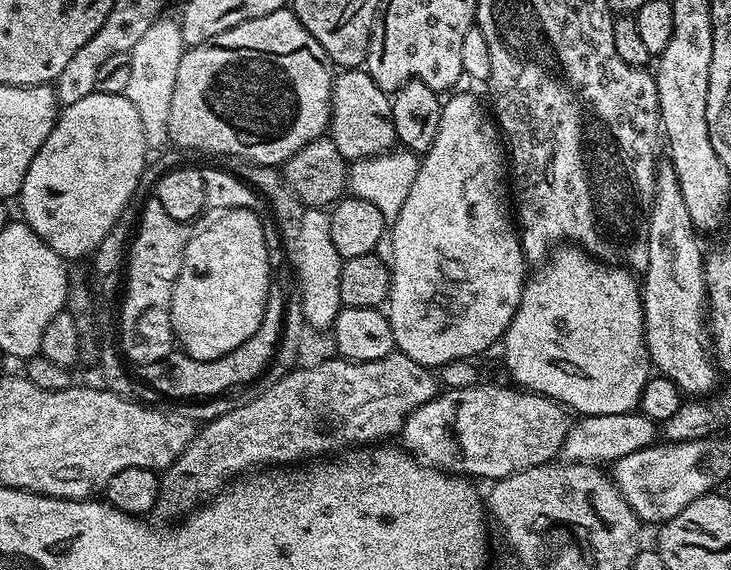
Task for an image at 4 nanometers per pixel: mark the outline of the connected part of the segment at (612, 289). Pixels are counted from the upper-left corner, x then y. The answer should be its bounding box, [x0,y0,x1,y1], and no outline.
[502,246,654,416]

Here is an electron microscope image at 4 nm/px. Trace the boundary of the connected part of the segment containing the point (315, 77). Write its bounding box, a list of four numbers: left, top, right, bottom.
[168,7,334,165]

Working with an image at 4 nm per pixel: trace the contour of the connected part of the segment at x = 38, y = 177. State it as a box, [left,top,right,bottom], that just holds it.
[18,92,150,261]

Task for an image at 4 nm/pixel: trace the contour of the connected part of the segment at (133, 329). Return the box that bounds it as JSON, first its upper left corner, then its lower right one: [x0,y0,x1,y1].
[118,195,190,366]

